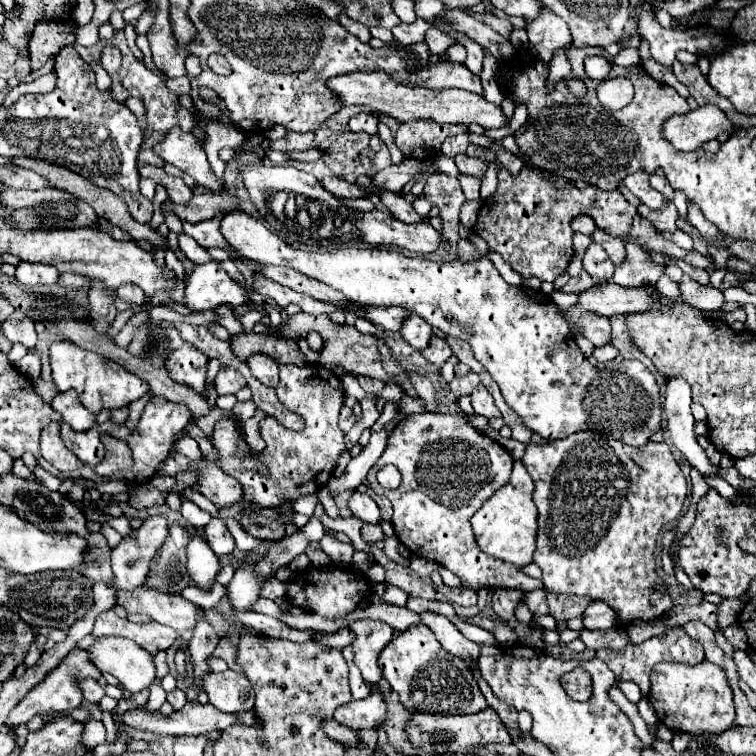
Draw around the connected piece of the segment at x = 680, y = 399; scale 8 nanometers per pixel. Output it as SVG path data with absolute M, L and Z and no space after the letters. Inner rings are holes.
M678 376L666 378L664 414L670 432L670 442L684 454L690 466L698 468L702 474L718 474L718 468L714 468L708 462L706 452L696 442L694 416L690 412L690 404L692 404L690 384Z

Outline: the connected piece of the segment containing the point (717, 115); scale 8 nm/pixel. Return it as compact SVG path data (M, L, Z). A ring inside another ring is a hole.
M702 106L690 110L688 114L668 118L662 126L662 136L676 150L692 152L700 148L704 142L716 138L722 130L734 132L736 128L716 106Z

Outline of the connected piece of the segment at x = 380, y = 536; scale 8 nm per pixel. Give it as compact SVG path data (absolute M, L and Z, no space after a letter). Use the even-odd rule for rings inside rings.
M364 524L360 532L362 532L362 538L364 538L366 542L378 542L378 540L384 540L384 532L382 532L382 528L376 526L376 524Z

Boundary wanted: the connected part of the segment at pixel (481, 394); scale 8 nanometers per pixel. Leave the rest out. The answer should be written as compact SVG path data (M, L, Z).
M484 384L476 386L476 390L472 390L472 406L476 410L476 414L486 416L486 418L500 418L500 410L494 404L492 394L488 392L488 388Z

